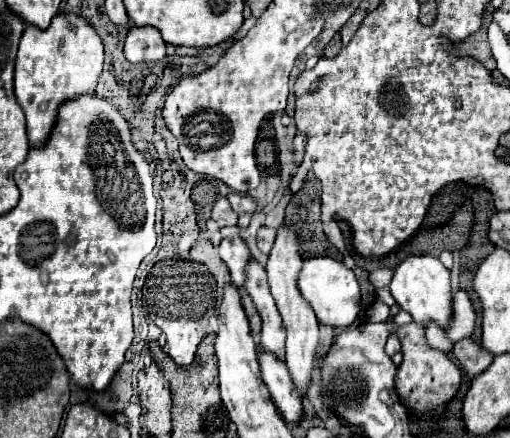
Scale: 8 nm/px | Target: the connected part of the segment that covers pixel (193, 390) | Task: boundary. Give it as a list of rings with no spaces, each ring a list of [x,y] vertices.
[[[206,335],[196,351],[196,359],[190,367],[178,367],[156,343],[152,343],[152,357],[160,371],[168,379],[168,387],[172,389],[172,409],[198,409],[198,405],[222,405],[218,391],[218,363],[214,353],[214,335]]]

